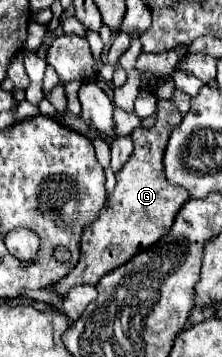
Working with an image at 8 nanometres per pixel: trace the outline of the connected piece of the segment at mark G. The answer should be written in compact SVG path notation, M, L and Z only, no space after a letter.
M158 100L154 126L148 130L136 128L132 132L134 152L128 158L128 162L116 172L116 188L108 196L106 206L100 210L98 218L84 230L78 264L70 270L70 274L66 274L64 278L60 278L56 284L50 286L60 298L66 298L70 288L78 284L96 286L104 274L122 266L134 254L150 248L164 234L168 234L178 210L190 198L184 188L174 188L166 184L162 172L162 152L166 148L166 140L180 122L182 114L170 104L170 100Z

